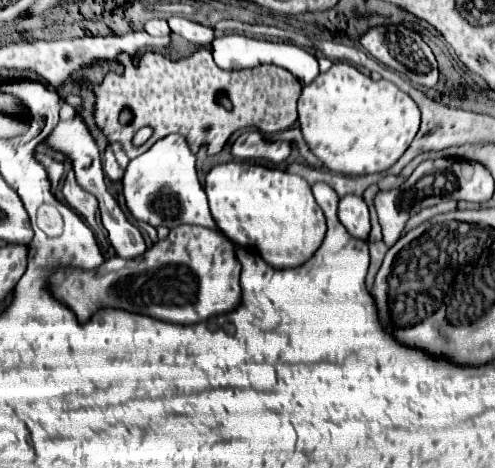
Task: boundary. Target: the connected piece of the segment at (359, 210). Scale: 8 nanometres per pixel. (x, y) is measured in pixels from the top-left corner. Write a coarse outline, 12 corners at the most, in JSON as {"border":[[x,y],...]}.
{"border":[[342,197],[338,217],[350,235],[368,239],[368,205]]}

